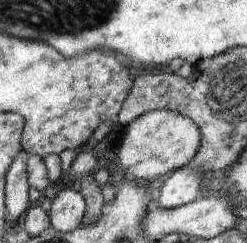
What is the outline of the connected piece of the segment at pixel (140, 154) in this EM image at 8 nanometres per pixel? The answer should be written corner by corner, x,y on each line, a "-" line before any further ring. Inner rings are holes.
150,111
123,126
114,151
115,161
110,166
115,178
133,179
138,184
153,183
168,171
175,171
195,157
201,144
201,128
189,117
173,111

